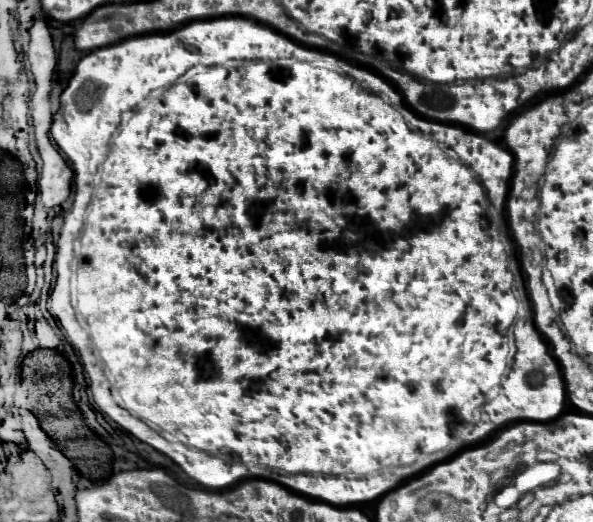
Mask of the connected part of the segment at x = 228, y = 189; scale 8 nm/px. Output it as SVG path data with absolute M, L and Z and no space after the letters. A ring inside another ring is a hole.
M218 18L218 20L190 22L190 24L182 26L182 28L170 30L170 33L133 36L124 39L124 42L92 50L90 54L80 58L72 78L68 80L68 86L60 94L60 110L54 114L54 122L52 122L52 128L50 128L50 138L58 144L60 152L72 162L76 193L70 212L68 211L64 216L64 224L56 243L57 251L53 267L58 276L56 276L56 284L54 284L50 294L48 310L59 322L59 325L64 328L66 340L76 350L76 354L83 366L85 377L88 380L89 392L92 392L96 408L102 414L110 416L114 422L130 432L134 438L138 438L140 442L144 442L144 444L152 446L154 450L162 452L164 456L168 456L188 478L192 478L194 482L198 482L204 488L222 490L222 488L228 488L241 480L246 480L246 478L255 477L278 482L278 484L286 486L288 490L292 490L296 494L304 494L306 498L322 500L322 502L328 502L332 506L348 506L348 504L354 504L354 502L368 502L368 500L380 498L380 494L396 488L398 484L418 476L426 471L428 466L435 466L445 461L448 457L456 454L464 444L474 440L474 436L470 436L472 418L474 418L474 412L482 404L484 406L480 409L480 420L474 422L476 440L486 438L488 434L492 434L494 430L498 430L504 424L512 424L512 422L520 422L520 420L530 420L530 422L554 420L554 418L558 418L558 414L564 408L564 400L566 400L564 378L562 378L558 362L554 360L552 354L548 354L548 343L544 342L540 332L536 332L536 326L532 322L532 308L530 308L530 300L528 300L524 278L522 278L518 255L515 253L516 247L508 235L502 214L504 212L506 194L508 194L508 178L510 178L510 172L512 172L512 156L510 156L510 152L506 152L500 146L488 142L486 138L470 134L466 128L460 128L460 126L454 126L454 124L424 120L424 118L418 118L418 115L413 112L402 118L400 112L396 112L388 102L384 102L380 98L380 90L388 90L388 88L392 88L392 86L388 82L380 80L374 72L364 70L364 68L360 68L356 64L348 64L348 62L344 62L340 58L334 58L330 54L324 54L324 52L318 52L318 50L312 50L312 48L302 48L300 44L294 44L290 38L286 38L282 34L276 34L268 26L254 24L252 20ZM320 66L336 66L340 72L346 72L348 76L346 74L338 74L338 72L334 72L330 68L320 68ZM484 174L490 176L488 182L484 180ZM488 286L492 286L492 298L496 298L496 302L488 302ZM510 338L515 340L517 348L516 356L514 356L514 362L511 366L508 365L510 351L508 339ZM414 402L420 402L420 412L414 410ZM462 434L464 434L464 438L460 438L458 444L454 444L454 448L450 448L449 452L448 448L452 446L452 440L462 436ZM194 448L204 450L204 452L198 452Z

